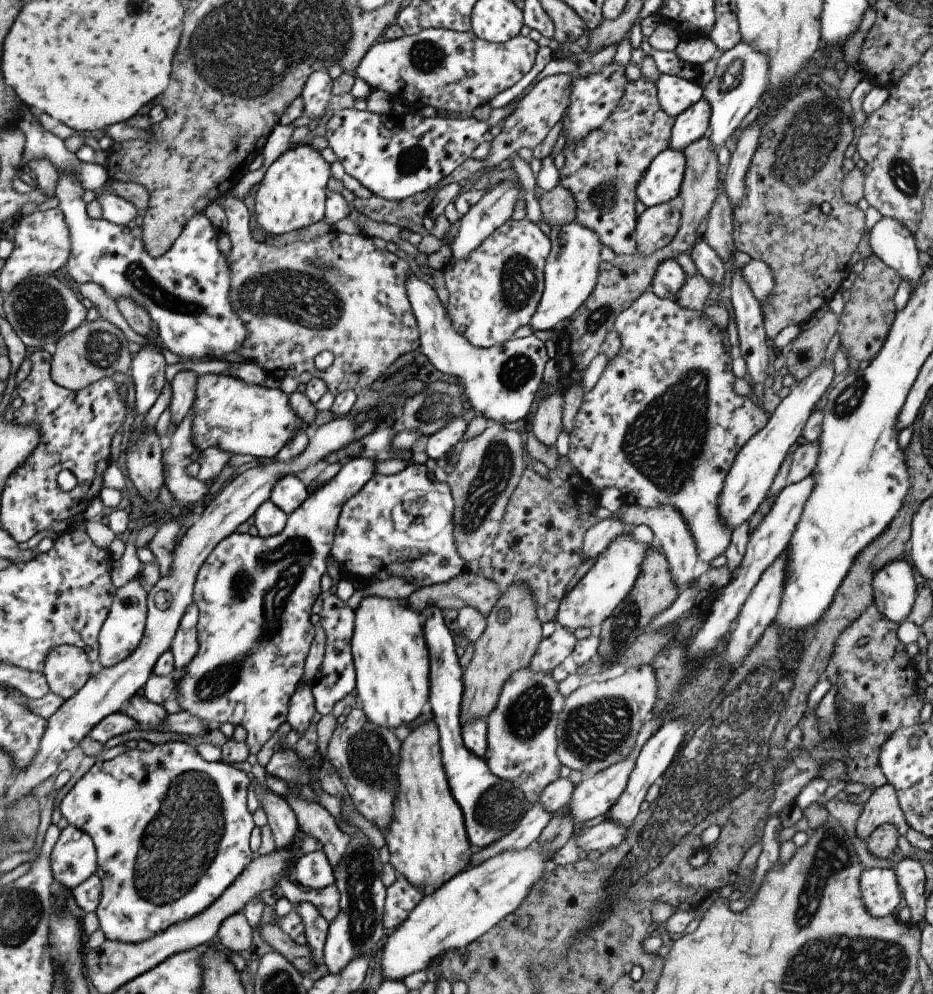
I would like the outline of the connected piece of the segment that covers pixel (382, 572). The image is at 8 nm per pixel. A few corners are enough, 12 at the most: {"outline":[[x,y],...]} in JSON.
{"outline":[[374,474],[341,504],[330,556],[358,588],[465,572],[447,483]]}

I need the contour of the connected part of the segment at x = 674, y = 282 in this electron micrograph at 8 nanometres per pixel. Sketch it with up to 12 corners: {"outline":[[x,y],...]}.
{"outline":[[677,259],[657,266],[649,288],[675,298],[685,278]]}

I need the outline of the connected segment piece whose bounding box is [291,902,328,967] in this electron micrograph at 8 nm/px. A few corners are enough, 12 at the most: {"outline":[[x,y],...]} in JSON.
{"outline":[[308,902],[291,907],[301,918],[313,966],[322,964],[328,922]]}

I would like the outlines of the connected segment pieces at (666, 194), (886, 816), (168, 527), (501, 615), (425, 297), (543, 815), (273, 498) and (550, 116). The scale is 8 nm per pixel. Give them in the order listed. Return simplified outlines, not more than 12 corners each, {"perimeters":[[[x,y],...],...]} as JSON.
{"perimeters":[[[682,151],[655,156],[635,186],[638,206],[679,194]],[[889,783],[862,804],[855,832],[865,840],[881,823],[898,836],[908,826]],[[161,524],[147,549],[157,560],[159,577],[169,574],[180,526]],[[511,584],[462,671],[459,726],[495,708],[541,642],[537,605]],[[427,282],[405,292],[418,351],[474,412],[527,416],[549,360],[531,334],[487,348],[451,328]],[[534,802],[509,834],[477,853],[467,869],[537,840],[551,815]],[[287,474],[271,488],[270,501],[286,515],[307,498],[306,486]],[[548,75],[517,102],[487,158],[467,157],[429,190],[501,164],[545,138],[569,106],[572,76]]]}

